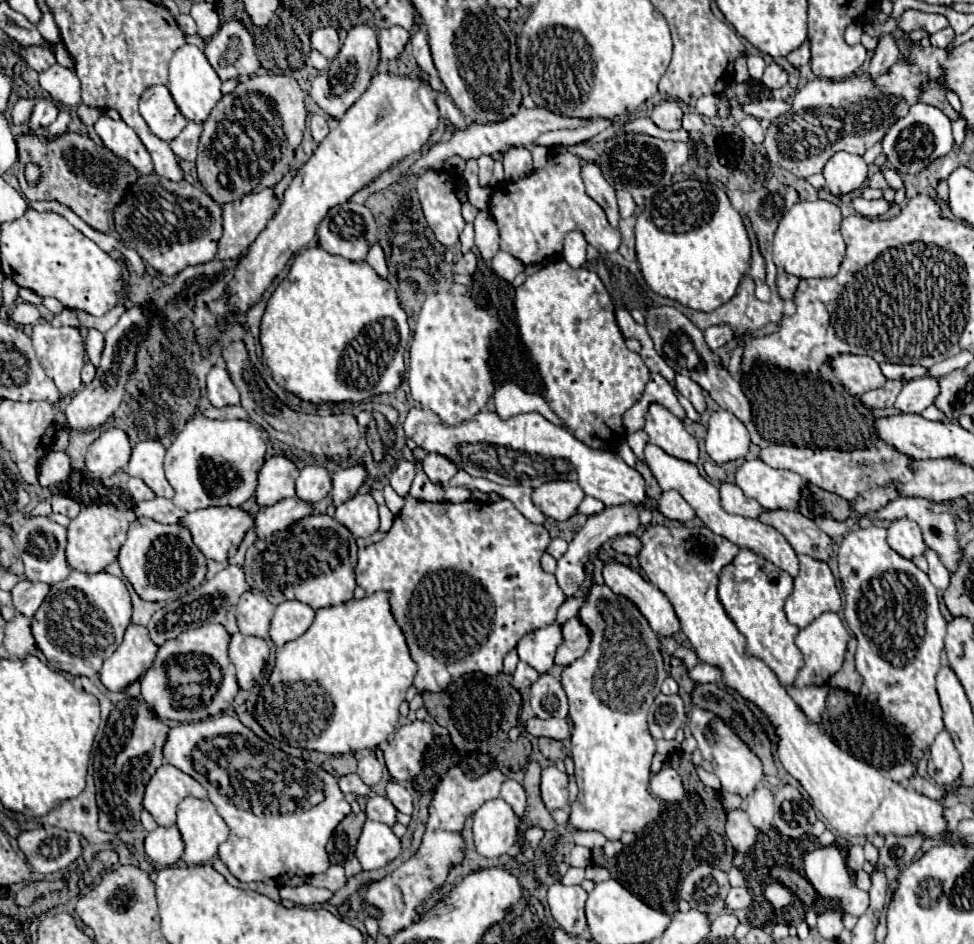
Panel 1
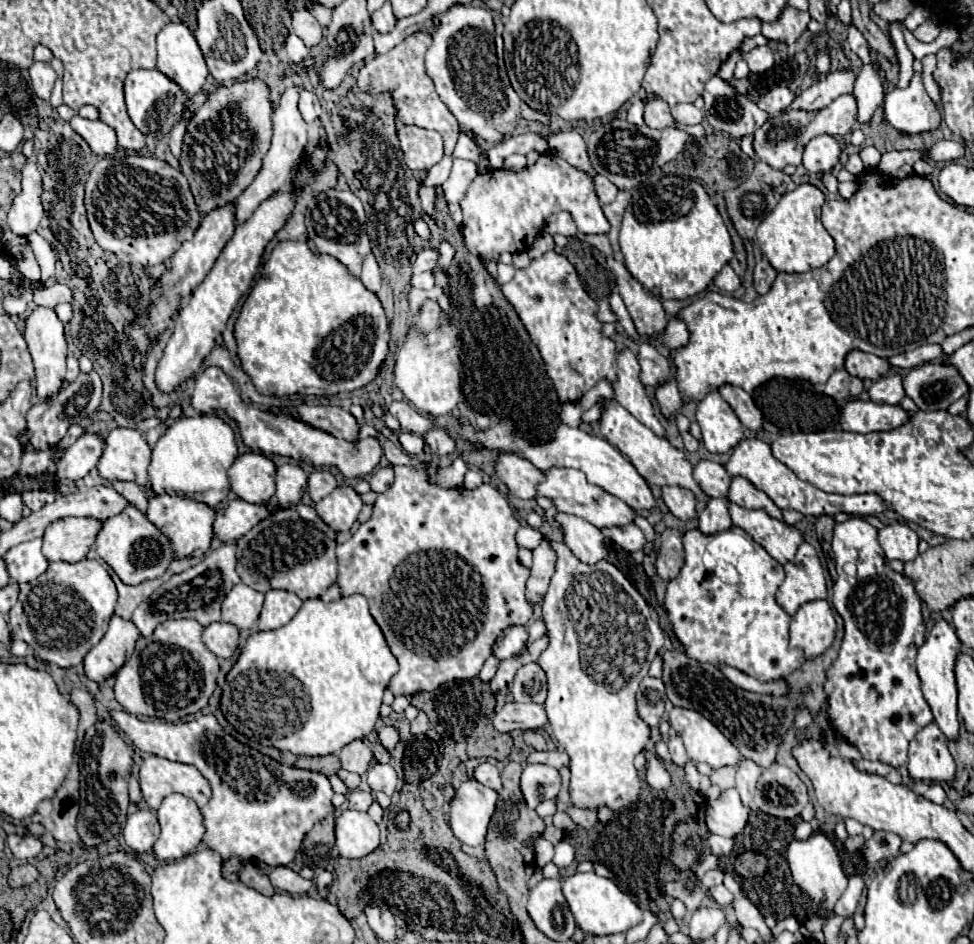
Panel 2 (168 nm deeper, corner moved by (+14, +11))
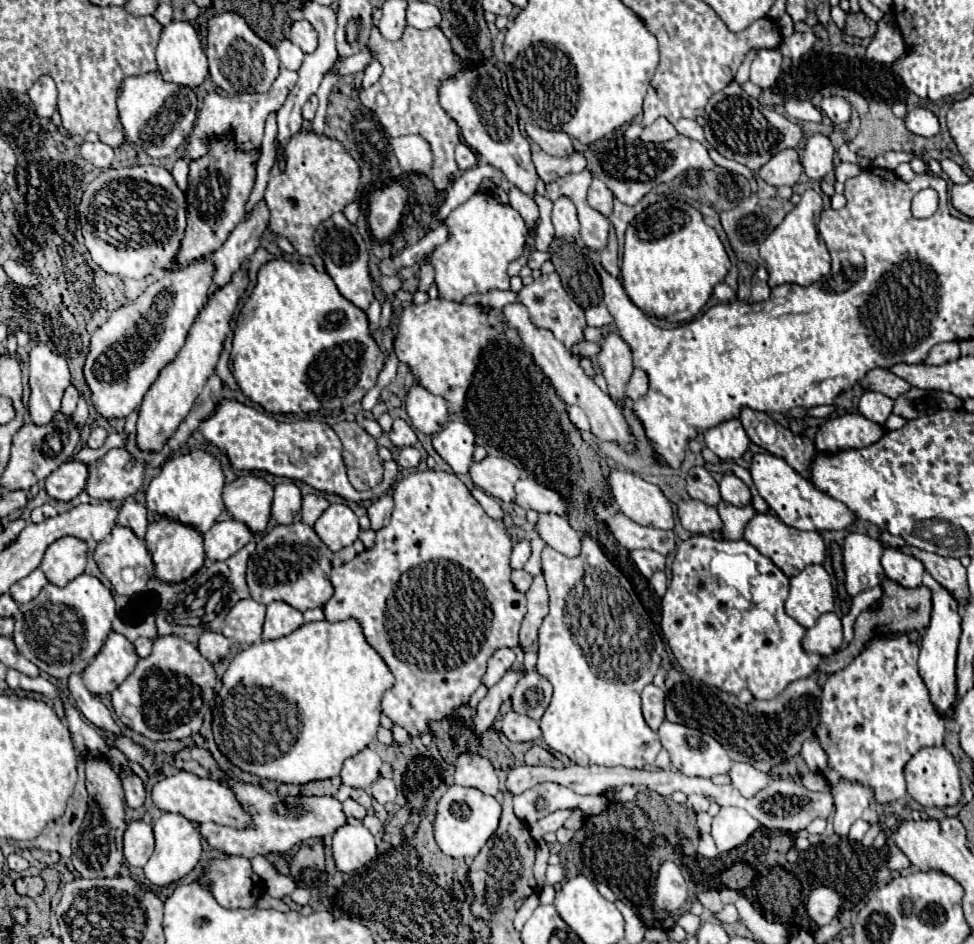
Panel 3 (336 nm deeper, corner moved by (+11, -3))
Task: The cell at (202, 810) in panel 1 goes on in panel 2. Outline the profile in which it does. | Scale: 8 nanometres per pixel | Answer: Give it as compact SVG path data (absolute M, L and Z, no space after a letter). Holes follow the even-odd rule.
M173 793L157 809L161 835L155 841L153 855L157 861L181 859L197 849L205 833L199 807L185 795Z

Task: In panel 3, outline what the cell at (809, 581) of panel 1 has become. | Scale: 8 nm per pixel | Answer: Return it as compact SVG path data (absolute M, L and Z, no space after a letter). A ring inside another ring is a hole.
M808 565L802 573L790 579L790 595L784 609L806 629L814 627L820 615L834 609L830 575L822 565Z

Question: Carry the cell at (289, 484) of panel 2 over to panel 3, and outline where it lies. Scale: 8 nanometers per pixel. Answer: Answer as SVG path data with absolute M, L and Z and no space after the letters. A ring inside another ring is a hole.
M280 483L274 487L274 503L272 503L272 517L278 523L292 523L302 509L302 493L300 489L290 483Z

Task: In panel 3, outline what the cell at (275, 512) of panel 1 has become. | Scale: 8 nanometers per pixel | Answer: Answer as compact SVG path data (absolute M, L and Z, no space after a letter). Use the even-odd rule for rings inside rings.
M228 519L222 523L214 523L212 529L204 533L204 551L208 559L224 561L252 541L254 535L242 521Z

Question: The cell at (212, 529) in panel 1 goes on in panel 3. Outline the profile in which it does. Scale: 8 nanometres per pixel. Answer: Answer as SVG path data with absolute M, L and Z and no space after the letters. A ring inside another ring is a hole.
M158 519L148 525L148 533L144 537L148 551L152 553L156 565L156 577L164 583L178 583L192 577L204 565L204 537L194 527L184 525L174 519Z

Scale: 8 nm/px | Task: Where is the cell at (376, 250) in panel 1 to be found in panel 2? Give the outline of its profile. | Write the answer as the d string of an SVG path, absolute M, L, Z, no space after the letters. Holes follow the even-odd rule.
M373 255L365 257L365 265L363 265L363 271L361 271L359 279L373 293L377 293L381 289L381 271L379 271L379 265L377 265L377 261L375 261Z

